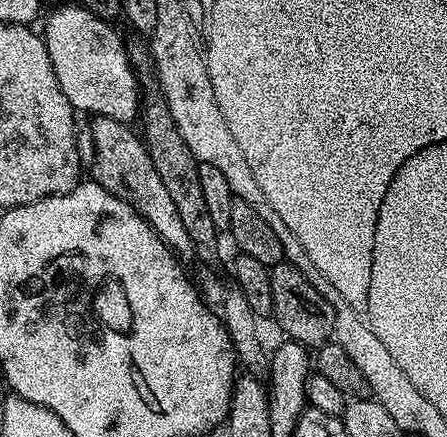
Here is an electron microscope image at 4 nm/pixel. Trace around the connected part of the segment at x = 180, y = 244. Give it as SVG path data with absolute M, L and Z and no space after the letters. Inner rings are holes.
M92 117L91 146L95 155L91 158L90 177L101 188L110 194L116 194L122 202L128 202L142 218L150 224L153 232L171 249L172 254L186 260L195 254L195 245L189 240L189 232L185 232L185 224L181 224L181 216L165 184L161 184L161 176L153 168L153 160L147 151L142 137L131 131L132 127L125 122L112 118Z

